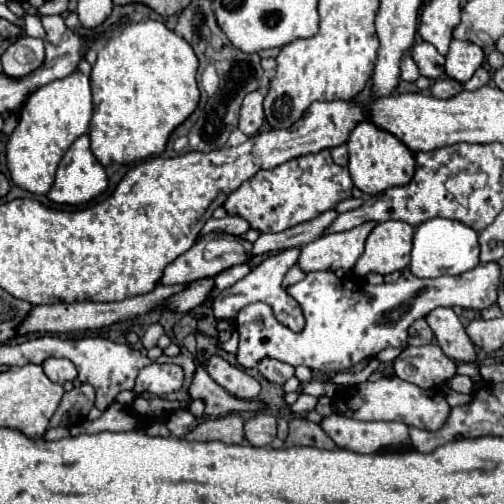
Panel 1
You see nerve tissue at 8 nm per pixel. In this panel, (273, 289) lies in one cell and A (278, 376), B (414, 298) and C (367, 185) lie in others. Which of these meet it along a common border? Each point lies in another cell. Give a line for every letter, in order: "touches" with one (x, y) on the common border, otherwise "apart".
A: apart
B: touches (275, 316)
C: apart

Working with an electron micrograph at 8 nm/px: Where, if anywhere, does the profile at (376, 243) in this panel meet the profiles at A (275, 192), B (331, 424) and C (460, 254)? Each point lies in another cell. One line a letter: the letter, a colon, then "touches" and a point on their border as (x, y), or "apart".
A: apart
B: apart
C: touches (411, 247)

